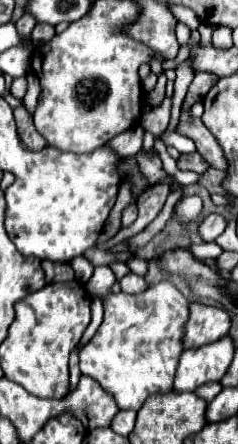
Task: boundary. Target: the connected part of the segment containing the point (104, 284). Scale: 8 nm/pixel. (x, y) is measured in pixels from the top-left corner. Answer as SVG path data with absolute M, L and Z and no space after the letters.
M101 265L101 267L95 267L95 273L93 277L87 281L87 291L97 297L97 299L105 299L107 295L111 295L111 289L115 285L115 275L111 271L111 267L107 265Z

